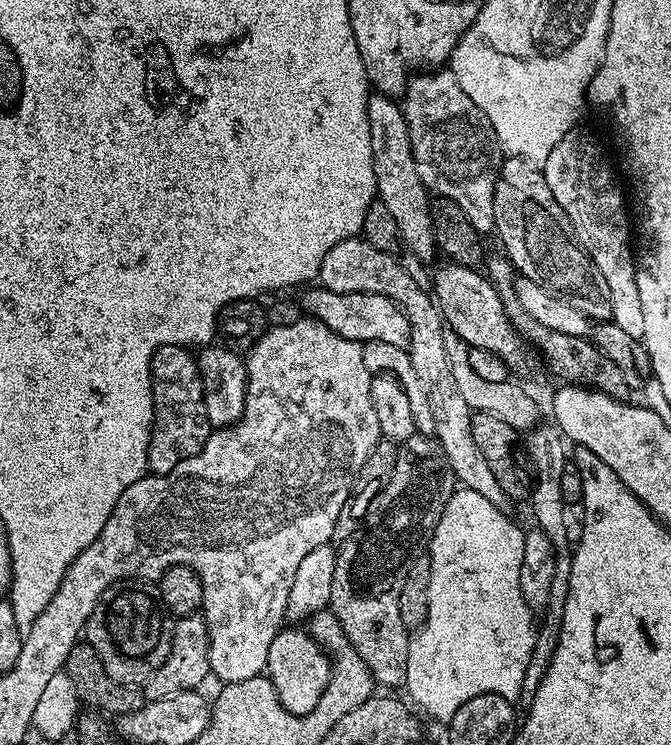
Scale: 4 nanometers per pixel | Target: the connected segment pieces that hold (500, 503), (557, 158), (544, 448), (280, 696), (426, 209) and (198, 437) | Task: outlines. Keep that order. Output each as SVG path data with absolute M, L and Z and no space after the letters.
M353 238L338 242L339 247L320 264L319 283L335 292L369 292L382 294L396 303L406 314L406 322L410 322L410 338L408 353L410 362L414 362L414 370L420 372L428 384L430 394L430 410L434 413L434 438L439 442L448 465L452 467L452 475L463 487L474 490L486 498L486 502L494 502L494 506L502 509L509 507L507 494L498 486L494 474L490 474L490 466L486 466L486 458L478 454L478 446L474 446L474 438L470 434L470 418L472 407L462 398L458 391L458 382L454 374L450 374L450 362L446 358L446 342L444 333L446 325L436 301L426 289L418 286L405 265L393 253L376 250L365 238Z
M580 130L569 132L554 150L550 158L542 165L546 186L554 194L554 202L566 210L570 226L576 235L576 241L583 246L585 254L594 262L598 274L608 287L610 306L612 307L611 323L622 326L626 334L639 340L644 339L646 321L642 315L642 300L638 298L636 285L636 261L634 248L634 228L630 223L630 208L624 205L626 192L616 185L612 172L604 164L596 161L596 144Z
M541 423L527 433L528 456L536 467L534 483L530 488L530 505L532 504L532 516L536 519L533 521L544 531L546 538L550 538L554 546L556 565L554 566L554 582L550 585L550 602L542 609L542 615L539 617L534 650L530 650L530 662L526 665L526 675L522 677L519 703L524 706L534 702L534 694L538 694L538 686L542 686L542 678L546 678L546 670L554 658L554 650L558 650L558 638L562 634L562 614L566 614L566 594L570 594L570 570L574 551L570 540L568 544L568 524L564 521L566 505L562 498L562 470L566 463L565 441L562 439L559 428L551 423L543 424Z
M284 626L270 642L270 654L266 675L276 691L276 703L290 714L310 714L318 706L318 698L326 690L332 673L329 653L322 647L321 641L311 636L311 631L303 632L300 626Z
M372 94L368 97L368 117L378 200L390 210L391 217L398 224L403 247L408 247L415 259L428 262L438 252L434 222L430 214L430 193L422 178L418 178L418 166L414 166L410 130L406 126L403 107L391 96Z
M167 344L152 356L152 433L148 443L148 470L153 476L165 476L178 466L178 462L186 462L194 454L206 446L206 438L214 431L206 414L204 401L204 383L200 377L200 368L196 364L196 356L183 344Z

